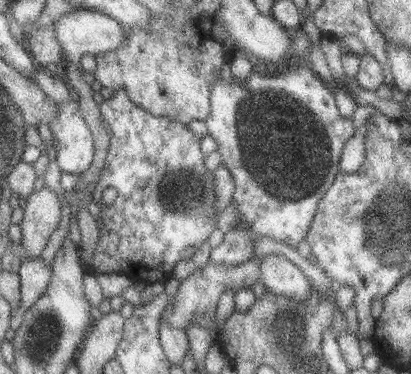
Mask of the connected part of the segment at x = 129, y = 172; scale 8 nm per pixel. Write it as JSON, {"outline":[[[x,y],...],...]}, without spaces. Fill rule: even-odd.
{"outline":[[[116,90],[109,99],[99,105],[99,109],[103,118],[105,126],[109,130],[110,141],[105,163],[100,171],[98,180],[96,181],[95,191],[93,192],[92,200],[98,204],[101,208],[102,228],[99,229],[99,241],[94,251],[93,267],[94,272],[98,274],[118,274],[125,275],[132,280],[136,280],[145,284],[163,283],[165,284],[173,275],[173,268],[180,260],[192,260],[196,251],[205,243],[216,230],[218,216],[213,214],[213,190],[215,185],[215,176],[213,171],[209,171],[204,167],[204,161],[206,155],[202,148],[199,148],[200,139],[196,137],[185,124],[172,120],[170,117],[165,116],[152,116],[149,112],[146,112],[143,108],[140,108],[137,104],[134,104],[125,93],[124,90]],[[106,188],[114,188],[118,192],[117,198],[111,206],[105,205],[101,201],[101,193]]]}

